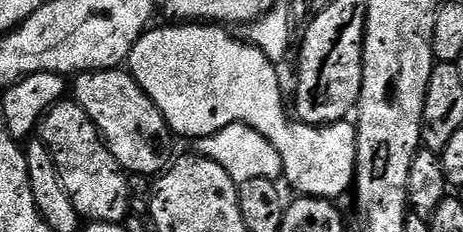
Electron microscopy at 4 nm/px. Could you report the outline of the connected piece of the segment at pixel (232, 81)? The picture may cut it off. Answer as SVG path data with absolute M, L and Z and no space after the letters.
M180 21L164 28L152 27L138 39L129 55L126 67L137 84L165 117L175 136L191 141L212 136L232 124L246 124L256 129L273 145L282 161L282 174L301 196L335 200L353 186L357 126L349 120L314 127L301 121L292 125L286 113L284 95L277 66L254 44L234 39L225 26L205 21Z

